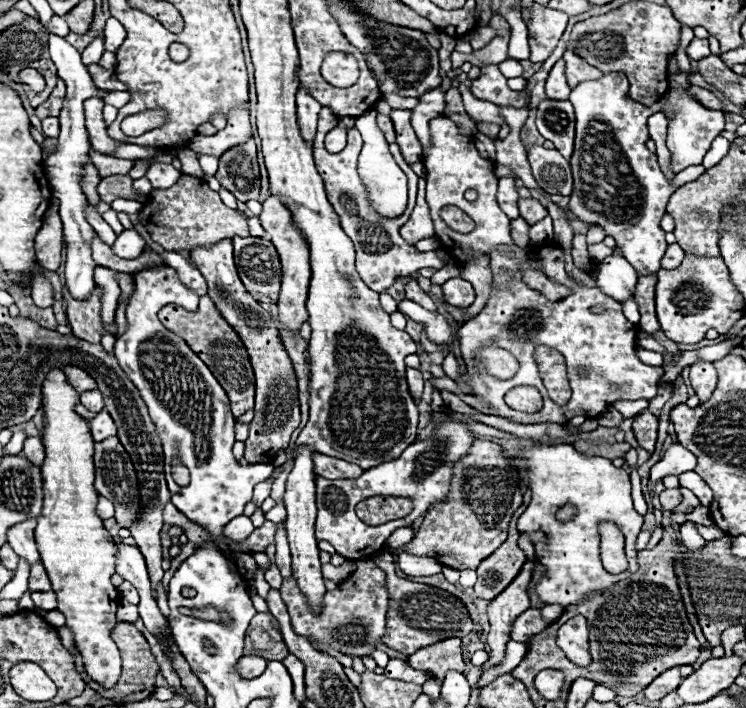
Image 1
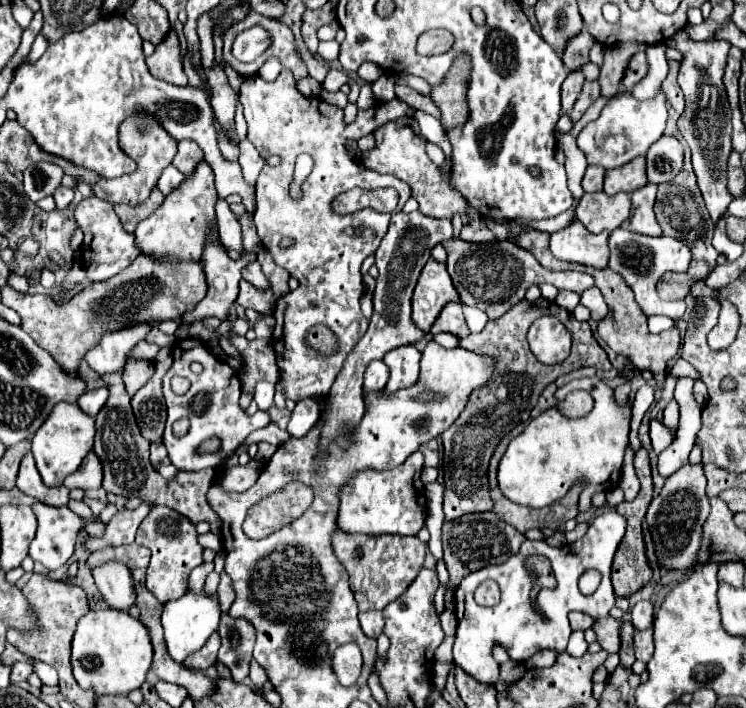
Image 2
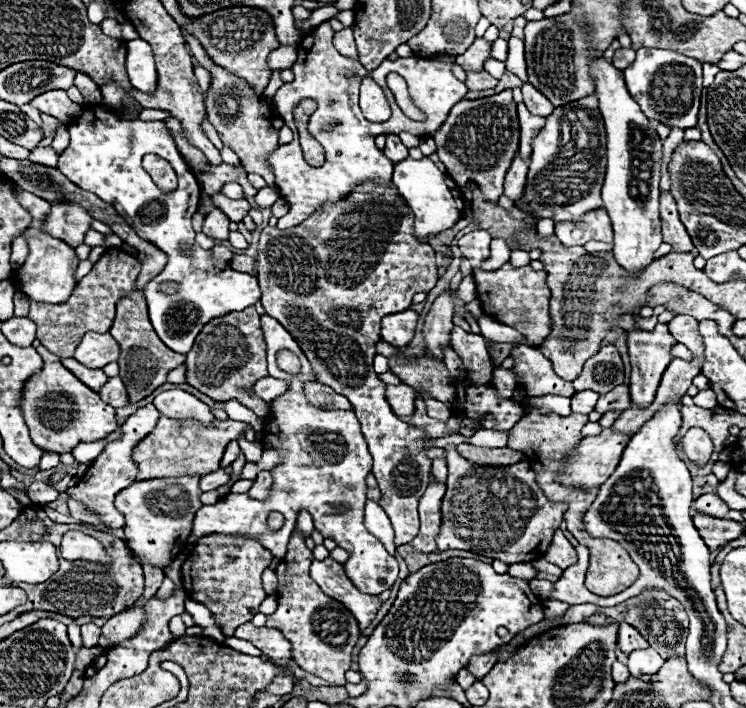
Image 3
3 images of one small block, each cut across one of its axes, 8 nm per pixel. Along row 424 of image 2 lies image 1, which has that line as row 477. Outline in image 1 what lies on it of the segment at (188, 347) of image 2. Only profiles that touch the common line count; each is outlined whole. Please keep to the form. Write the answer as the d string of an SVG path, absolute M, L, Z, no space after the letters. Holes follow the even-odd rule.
M146 268L134 274L134 294L130 296L130 302L126 306L126 322L128 322L128 330L116 340L116 358L120 368L126 372L126 376L130 378L130 382L138 388L150 418L154 420L158 434L162 436L162 450L164 450L164 472L166 472L166 480L168 480L168 488L172 494L172 504L192 522L200 524L202 528L206 528L206 532L210 532L212 536L222 536L222 528L236 516L240 516L244 512L244 506L252 500L252 488L266 480L274 466L272 464L262 464L262 466L240 466L236 462L236 458L232 456L232 444L234 444L234 416L230 412L230 404L224 400L228 398L226 392L222 390L222 386L218 384L218 380L212 376L212 372L206 368L206 364L202 360L198 360L198 356L188 348L188 344L178 338L176 334L172 334L170 330L166 330L160 322L158 322L158 310L166 304L178 304L188 312L196 312L198 310L198 296L186 288L176 270L174 268ZM180 446L180 454L184 464L190 470L190 484L186 488L180 488L174 480L172 480L172 472L170 472L170 460L172 460L172 450Z

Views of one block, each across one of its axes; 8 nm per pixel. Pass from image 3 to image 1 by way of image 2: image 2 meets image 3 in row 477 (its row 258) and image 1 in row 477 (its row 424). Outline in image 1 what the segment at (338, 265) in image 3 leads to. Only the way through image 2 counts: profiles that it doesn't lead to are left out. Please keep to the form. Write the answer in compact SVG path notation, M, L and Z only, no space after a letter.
M314 454L314 472L322 478L358 478L360 476L360 466L354 466L346 460L338 460L334 456L326 454Z

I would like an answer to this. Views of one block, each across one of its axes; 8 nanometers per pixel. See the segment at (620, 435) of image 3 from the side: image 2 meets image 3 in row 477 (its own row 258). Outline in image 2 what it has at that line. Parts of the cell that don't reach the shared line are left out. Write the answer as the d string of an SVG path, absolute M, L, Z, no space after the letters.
M574 220L568 228L550 236L550 250L556 258L566 262L578 262L594 268L608 268L608 236L610 232L588 234L582 222Z

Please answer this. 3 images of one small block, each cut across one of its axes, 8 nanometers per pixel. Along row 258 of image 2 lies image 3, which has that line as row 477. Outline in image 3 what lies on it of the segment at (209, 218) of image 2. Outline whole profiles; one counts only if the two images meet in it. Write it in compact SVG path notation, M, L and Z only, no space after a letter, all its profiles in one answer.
M198 476L142 480L116 494L114 506L126 520L126 526L122 528L124 542L130 548L134 562L164 568L164 564L170 564L176 554L180 554L180 550L184 548L182 544L186 544L192 532L194 514L198 512L198 508L202 508L202 490L198 490L198 480Z

